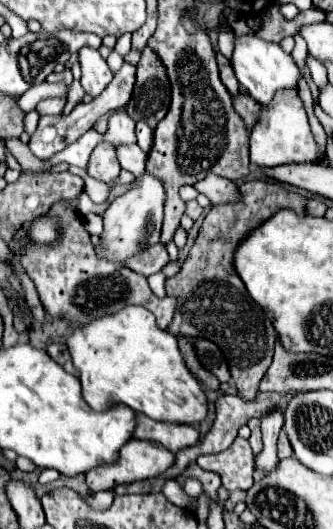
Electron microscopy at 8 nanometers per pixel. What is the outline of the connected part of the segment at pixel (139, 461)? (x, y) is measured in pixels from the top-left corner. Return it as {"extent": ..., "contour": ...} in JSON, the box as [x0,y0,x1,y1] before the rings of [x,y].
{"extent":[86,439,174,493],"contour":[[[132,439],[122,447],[116,465],[98,467],[86,473],[86,483],[92,493],[114,489],[116,485],[128,485],[134,481],[158,477],[172,467],[172,461],[174,453],[164,449],[164,445],[156,441]]]}

